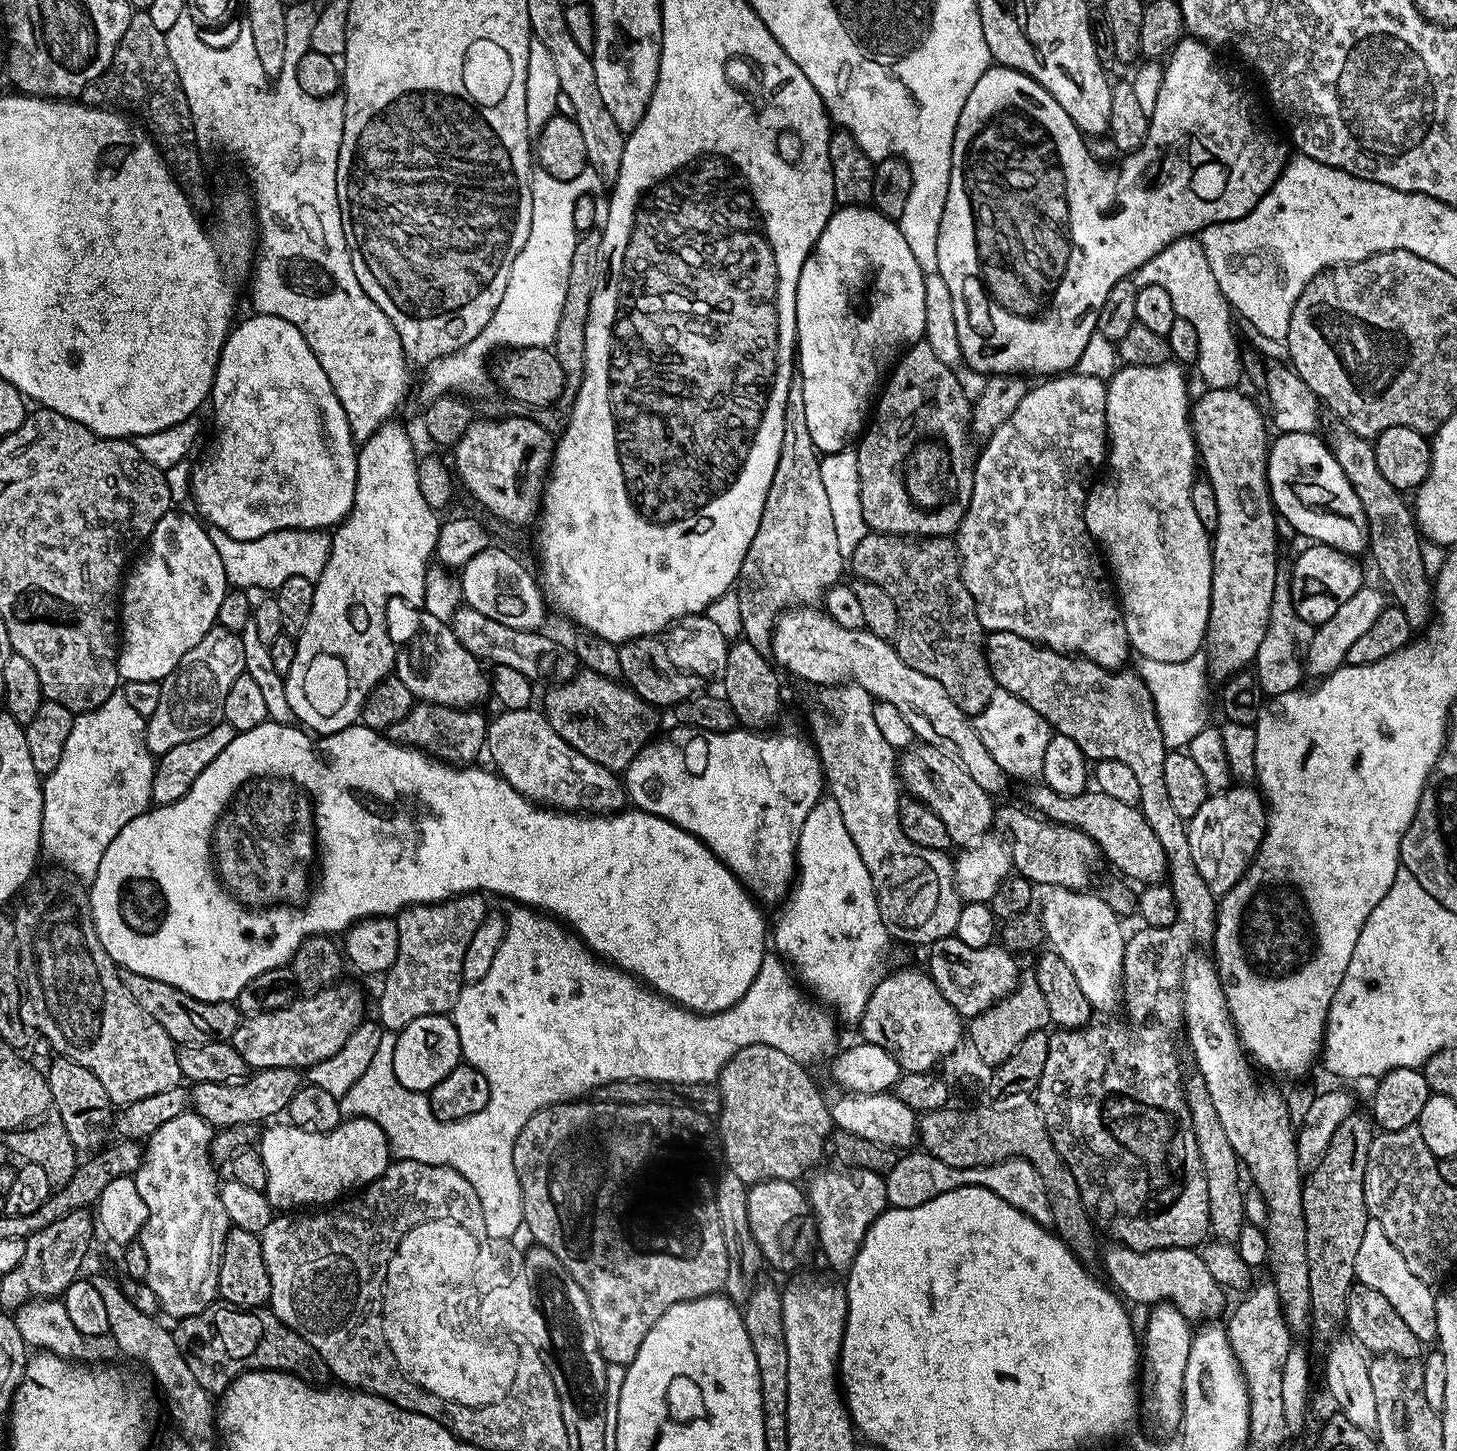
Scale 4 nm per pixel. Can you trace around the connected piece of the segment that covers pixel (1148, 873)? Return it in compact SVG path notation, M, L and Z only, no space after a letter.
M1043 782L1033 783L1029 788L1032 789L1028 792L1027 807L1033 813L1053 824L1068 824L1082 830L1096 843L1099 855L1103 859L1105 856L1118 871L1125 872L1129 881L1141 880L1139 883L1147 886L1165 879L1168 859L1162 850L1162 842L1158 842L1154 830L1150 830L1150 822L1146 822L1137 805L1118 802L1118 798L1110 798L1110 794L1099 790L1063 796L1047 788Z

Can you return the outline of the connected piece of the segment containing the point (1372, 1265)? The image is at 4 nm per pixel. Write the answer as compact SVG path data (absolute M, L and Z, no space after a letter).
M1369 1219L1366 1226L1366 1234L1362 1234L1362 1242L1358 1249L1358 1258L1354 1258L1354 1270L1356 1280L1361 1284L1370 1286L1370 1290L1378 1290L1390 1306L1400 1317L1402 1322L1413 1332L1414 1338L1418 1338L1421 1345L1428 1346L1433 1343L1438 1334L1438 1310L1436 1309L1437 1293L1422 1278L1417 1278L1406 1266L1406 1258L1398 1254L1394 1242L1386 1238L1386 1230L1382 1230L1382 1222Z

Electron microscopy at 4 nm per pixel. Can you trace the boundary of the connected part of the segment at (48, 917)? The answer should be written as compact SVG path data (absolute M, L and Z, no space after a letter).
M56 871L60 872L48 872L45 876L37 875L27 885L26 891L23 893L23 896L25 895L24 901L17 906L16 914L14 913L17 942L20 946L23 987L26 989L27 1011L32 1011L32 1020L36 1023L37 1030L52 1043L54 1050L52 1052L66 1059L73 1060L79 1066L84 1066L90 1070L94 1074L94 1078L98 1078L98 1081L102 1082L103 1089L106 1090L106 1094L109 1095L113 1105L125 1106L148 1098L150 1095L159 1094L164 1090L170 1090L172 1087L179 1085L182 1080L178 1058L176 1057L178 1051L177 1045L168 1037L166 1030L162 1030L162 1026L158 1026L158 1022L154 1022L154 1018L150 1018L150 1014L146 1014L146 1010L142 1010L142 1006L138 1006L138 1002L134 1002L130 990L126 990L126 986L120 977L121 969L112 961L110 954L106 954L106 950L98 938L98 930L92 921L92 907L88 901L88 892L85 885L67 871Z

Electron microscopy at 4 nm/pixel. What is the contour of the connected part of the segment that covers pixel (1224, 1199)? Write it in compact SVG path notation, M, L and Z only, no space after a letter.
M1193 1073L1192 1077L1189 1079L1187 1077L1183 1083L1184 1100L1187 1102L1188 1113L1191 1114L1191 1126L1195 1141L1198 1142L1203 1172L1206 1174L1209 1233L1215 1240L1236 1244L1240 1242L1239 1238L1246 1220L1246 1204L1240 1184L1242 1166L1239 1156L1226 1137L1222 1122L1218 1119L1208 1085L1209 1081L1202 1078L1199 1073Z

